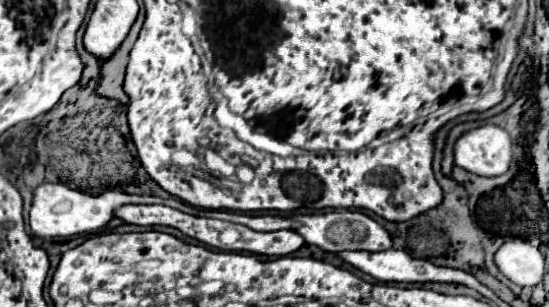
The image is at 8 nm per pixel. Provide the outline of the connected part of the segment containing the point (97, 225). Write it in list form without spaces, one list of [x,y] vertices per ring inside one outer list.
[[[46,182],[46,184],[40,184],[34,192],[34,204],[30,210],[30,228],[32,228],[32,234],[44,236],[44,238],[92,234],[92,232],[98,232],[102,226],[106,226],[114,218],[114,214],[112,214],[114,208],[118,208],[122,204],[162,204],[170,206],[170,208],[178,208],[188,214],[204,216],[202,208],[192,208],[192,206],[180,202],[178,198],[162,199],[156,198],[156,196],[146,196],[146,194],[126,194],[120,190],[108,190],[98,196],[92,196],[92,194],[84,194],[84,192],[74,190],[60,182],[56,182],[56,184]]]

